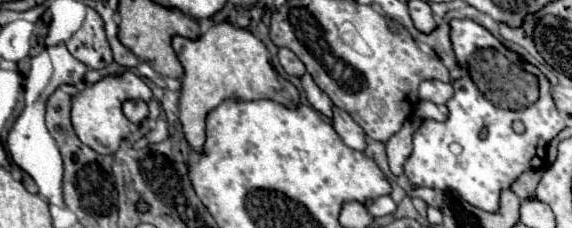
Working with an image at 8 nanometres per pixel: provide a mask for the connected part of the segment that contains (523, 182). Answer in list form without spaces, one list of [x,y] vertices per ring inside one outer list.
[[[534,170],[534,172],[524,172],[522,176],[518,176],[518,180],[514,180],[514,184],[510,186],[510,190],[514,194],[518,194],[520,198],[526,196],[534,196],[534,190],[538,186],[538,180],[542,176],[542,170]]]

